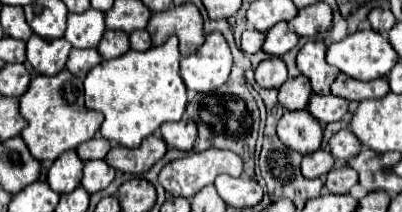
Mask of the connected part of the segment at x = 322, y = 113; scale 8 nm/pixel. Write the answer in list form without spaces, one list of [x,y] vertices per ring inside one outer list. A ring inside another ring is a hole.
[[[313,95],[309,99],[309,113],[321,121],[321,125],[327,125],[331,121],[339,121],[345,117],[347,113],[347,105],[349,101],[343,97],[335,97],[335,95]]]

